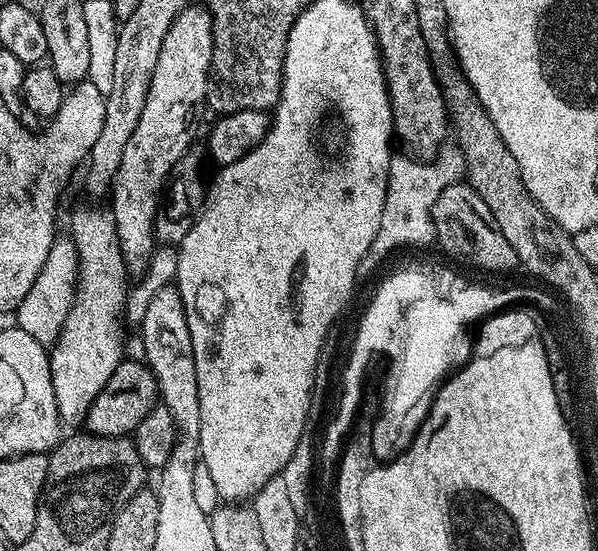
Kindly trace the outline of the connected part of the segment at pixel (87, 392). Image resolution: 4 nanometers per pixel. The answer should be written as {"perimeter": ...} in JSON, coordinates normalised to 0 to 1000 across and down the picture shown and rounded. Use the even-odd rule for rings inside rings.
{"perimeter":[[[156,376],[132,377],[115,397],[115,419],[129,445],[129,517],[112,583],[95,621],[87,624],[82,655],[100,766],[135,771],[152,742],[152,728],[166,721],[166,706],[179,699],[206,650],[209,608],[202,603],[202,572],[206,579],[212,564],[212,486],[196,410],[177,385],[174,390]]]}

